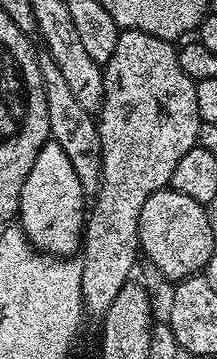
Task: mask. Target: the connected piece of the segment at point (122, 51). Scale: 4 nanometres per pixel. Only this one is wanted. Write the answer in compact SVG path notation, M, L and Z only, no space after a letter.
M132 28L120 31L117 38L117 47L113 50L113 58L109 58L109 62L102 65L102 69L105 94L103 95L103 106L97 113L97 125L100 132L100 142L103 146L103 173L100 178L99 191L93 196L95 205L92 208L90 205L89 211L85 216L85 227L81 241L81 263L83 265L81 270L81 294L83 295L83 306L86 315L88 317L95 316L95 318L101 318L107 313L113 298L117 298L117 294L121 291L121 286L125 286L132 279L131 271L135 268L135 259L140 259L141 256L139 247L141 206L145 206L145 201L153 194L157 194L170 185L173 178L173 170L177 170L177 162L181 162L181 158L185 158L185 154L189 154L189 150L198 145L199 125L201 123L199 111L197 110L196 81L192 80L189 74L185 74L185 70L181 70L179 48L172 41L162 40L153 34L145 34L141 30L133 30Z

